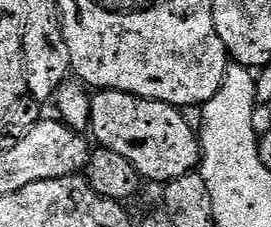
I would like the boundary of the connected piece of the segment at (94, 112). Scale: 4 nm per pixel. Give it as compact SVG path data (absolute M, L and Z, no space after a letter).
M98 90L90 97L91 116L89 135L98 139L97 143L108 150L116 150L123 158L128 158L132 166L136 166L138 175L143 181L155 180L158 186L165 186L170 181L180 178L184 174L195 171L202 159L202 146L199 133L185 120L183 109L176 108L172 104L156 102L148 98L133 96L131 92L112 92Z

